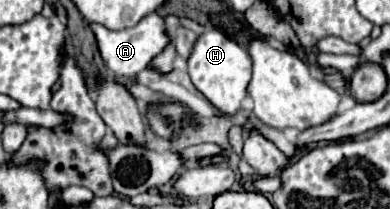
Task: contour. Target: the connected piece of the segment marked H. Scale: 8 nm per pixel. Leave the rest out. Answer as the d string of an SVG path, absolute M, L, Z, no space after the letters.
M218 29L204 31L198 35L192 53L188 57L188 75L198 91L204 93L204 97L222 113L236 115L240 111L240 105L244 101L248 81L252 79L252 61L243 46L227 37Z

